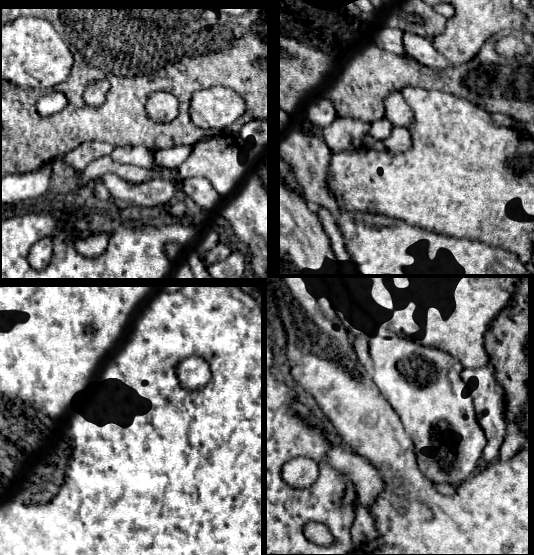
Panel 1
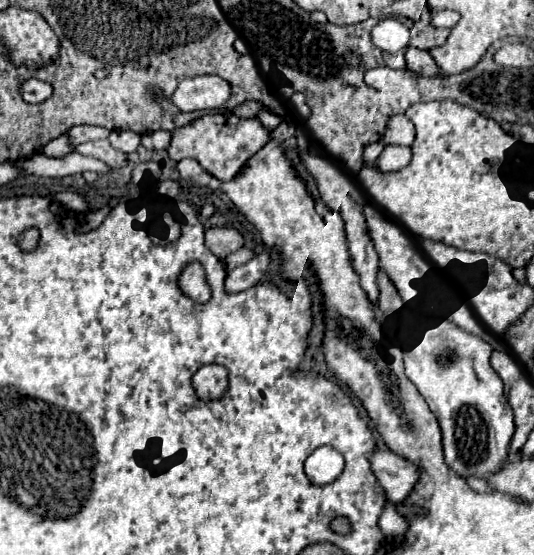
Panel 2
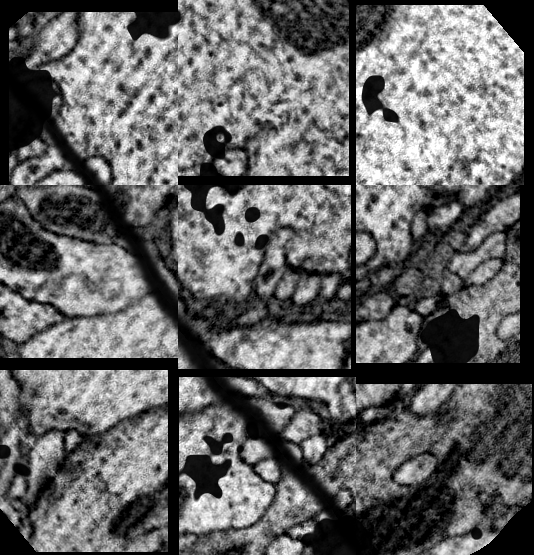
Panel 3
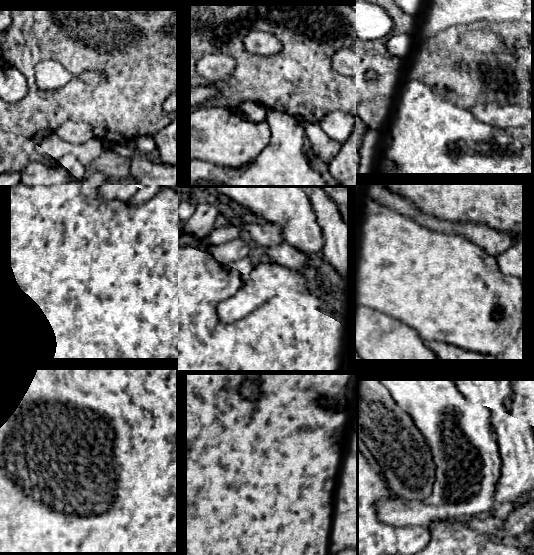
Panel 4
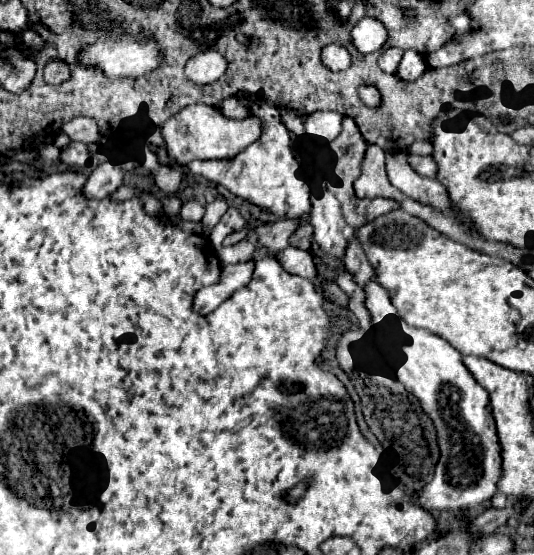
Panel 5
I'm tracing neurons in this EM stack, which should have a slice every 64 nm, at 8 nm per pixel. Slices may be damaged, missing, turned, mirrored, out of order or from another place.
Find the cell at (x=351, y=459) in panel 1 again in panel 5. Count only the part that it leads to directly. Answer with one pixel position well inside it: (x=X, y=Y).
(x=470, y=466)

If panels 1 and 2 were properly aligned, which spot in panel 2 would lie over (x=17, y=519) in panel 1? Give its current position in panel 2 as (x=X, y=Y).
(x=40, y=535)

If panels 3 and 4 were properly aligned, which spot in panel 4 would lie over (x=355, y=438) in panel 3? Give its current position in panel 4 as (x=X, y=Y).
(x=295, y=104)

